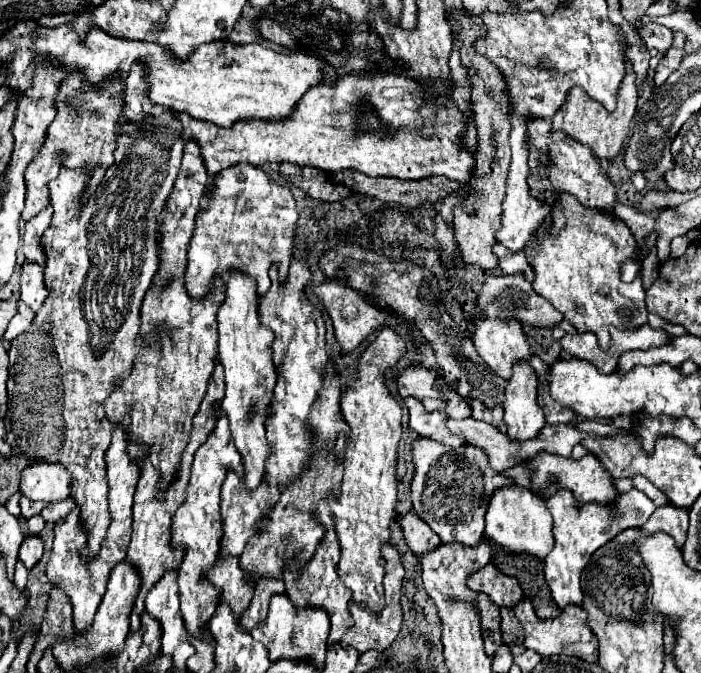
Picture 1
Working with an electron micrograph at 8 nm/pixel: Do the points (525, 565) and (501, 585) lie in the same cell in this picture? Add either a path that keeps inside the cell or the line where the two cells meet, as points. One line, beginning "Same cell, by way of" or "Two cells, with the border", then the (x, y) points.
Two cells, with the border (492, 563), (504, 575), (517, 578), (517, 580), (519, 581), (519, 586), (521, 586), (521, 588), (523, 589), (524, 599)

